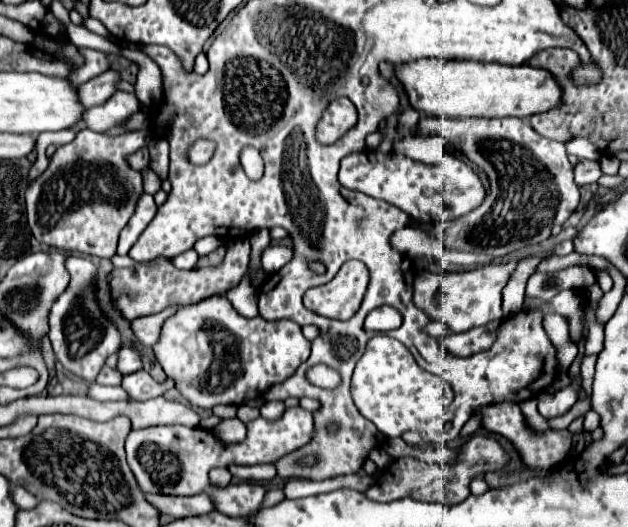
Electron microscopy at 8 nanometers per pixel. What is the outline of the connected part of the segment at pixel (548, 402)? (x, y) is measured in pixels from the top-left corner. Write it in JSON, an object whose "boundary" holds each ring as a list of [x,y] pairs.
{"boundary":[[[566,387],[556,393],[540,393],[538,395],[538,411],[550,419],[556,415],[564,415],[572,405],[576,403],[576,391],[572,387]]]}

